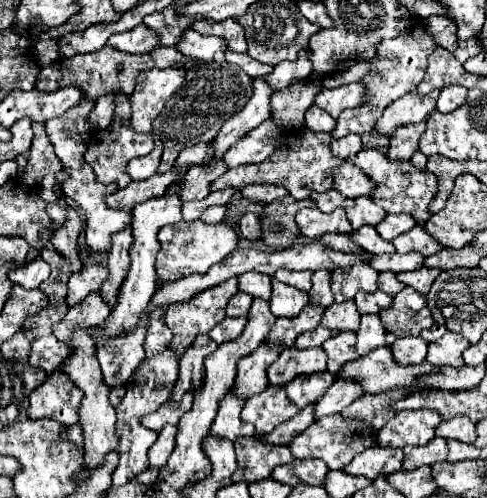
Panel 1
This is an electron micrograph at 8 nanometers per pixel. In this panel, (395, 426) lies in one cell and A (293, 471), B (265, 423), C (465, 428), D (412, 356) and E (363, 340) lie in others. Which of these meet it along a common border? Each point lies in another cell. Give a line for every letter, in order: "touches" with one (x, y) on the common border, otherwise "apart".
A: apart
B: apart
C: touches (437, 427)
D: apart
E: apart

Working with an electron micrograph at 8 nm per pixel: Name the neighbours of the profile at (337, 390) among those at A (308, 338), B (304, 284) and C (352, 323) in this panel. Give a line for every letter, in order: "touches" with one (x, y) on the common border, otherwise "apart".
A: apart
B: apart
C: apart

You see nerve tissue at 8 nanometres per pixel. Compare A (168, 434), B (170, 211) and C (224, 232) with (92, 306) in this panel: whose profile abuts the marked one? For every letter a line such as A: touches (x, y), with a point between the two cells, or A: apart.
A: apart
B: touches (106, 318)
C: apart

